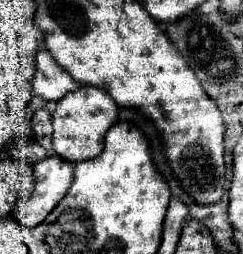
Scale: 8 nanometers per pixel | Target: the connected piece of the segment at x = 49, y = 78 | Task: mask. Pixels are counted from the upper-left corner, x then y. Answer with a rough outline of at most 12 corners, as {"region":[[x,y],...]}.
{"region":[[38,52],[34,94],[58,102],[80,84]]}

